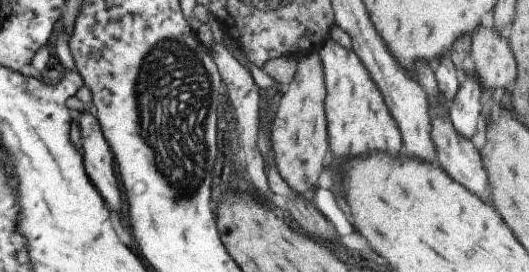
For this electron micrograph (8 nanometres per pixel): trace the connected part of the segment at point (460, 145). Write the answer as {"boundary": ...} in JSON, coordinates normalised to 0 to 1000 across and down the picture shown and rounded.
{"boundary":[[[820,426],[817,463],[817,522],[828,610],[843,640],[851,640],[854,662],[900,713],[907,735],[922,735],[926,691],[919,676],[919,632],[911,618],[907,566],[900,559],[900,544],[877,507],[862,500],[847,441]]]}

